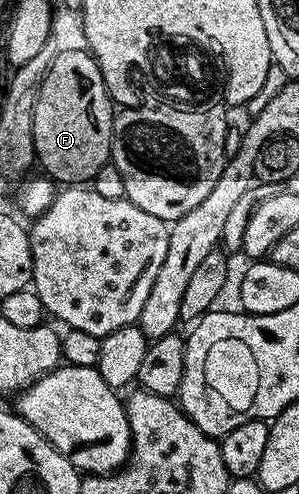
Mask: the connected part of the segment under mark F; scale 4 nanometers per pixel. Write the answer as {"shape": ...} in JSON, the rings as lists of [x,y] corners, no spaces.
{"shape":[[[85,48],[66,49],[57,54],[52,63],[52,67],[48,71],[46,80],[42,82],[42,89],[38,92],[38,102],[34,105],[34,152],[36,154],[36,161],[39,166],[43,165],[45,172],[49,174],[55,182],[61,183],[86,183],[89,182],[96,175],[96,171],[100,171],[100,167],[104,167],[110,161],[110,132],[114,126],[114,119],[116,116],[115,106],[110,100],[110,93],[106,89],[106,84],[102,78],[100,67],[94,62],[94,56]]]}

